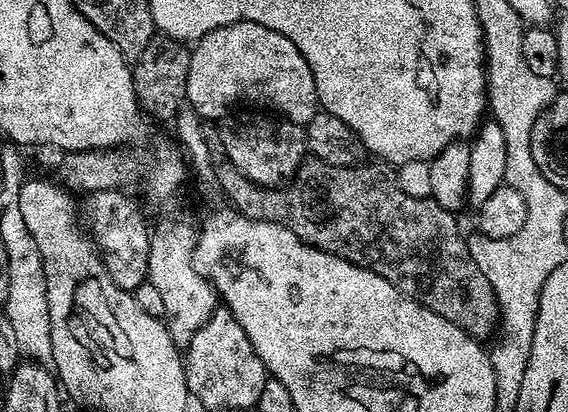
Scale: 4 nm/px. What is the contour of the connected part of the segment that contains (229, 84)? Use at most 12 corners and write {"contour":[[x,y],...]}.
{"contour":[[238,21],[195,40],[184,98],[201,120],[316,116],[290,37]]}

